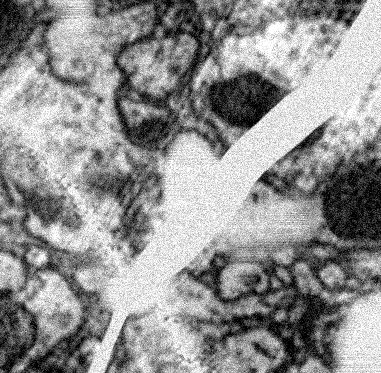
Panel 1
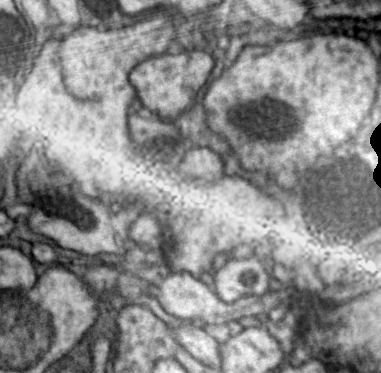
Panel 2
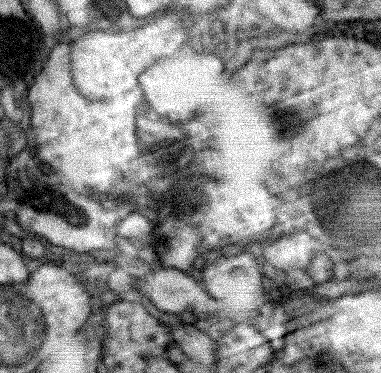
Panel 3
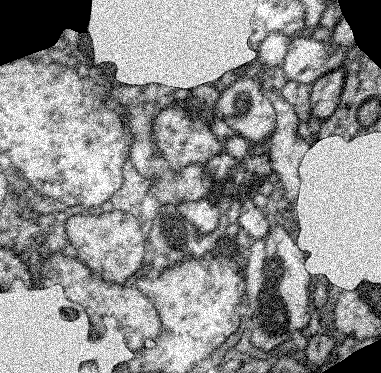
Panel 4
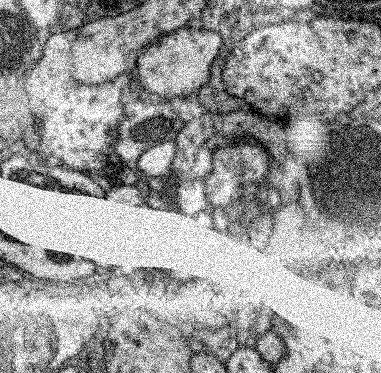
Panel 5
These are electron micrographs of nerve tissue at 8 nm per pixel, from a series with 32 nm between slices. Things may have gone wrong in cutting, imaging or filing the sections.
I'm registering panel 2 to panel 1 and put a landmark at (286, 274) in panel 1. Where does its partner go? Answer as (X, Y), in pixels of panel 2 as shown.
(286, 273)

